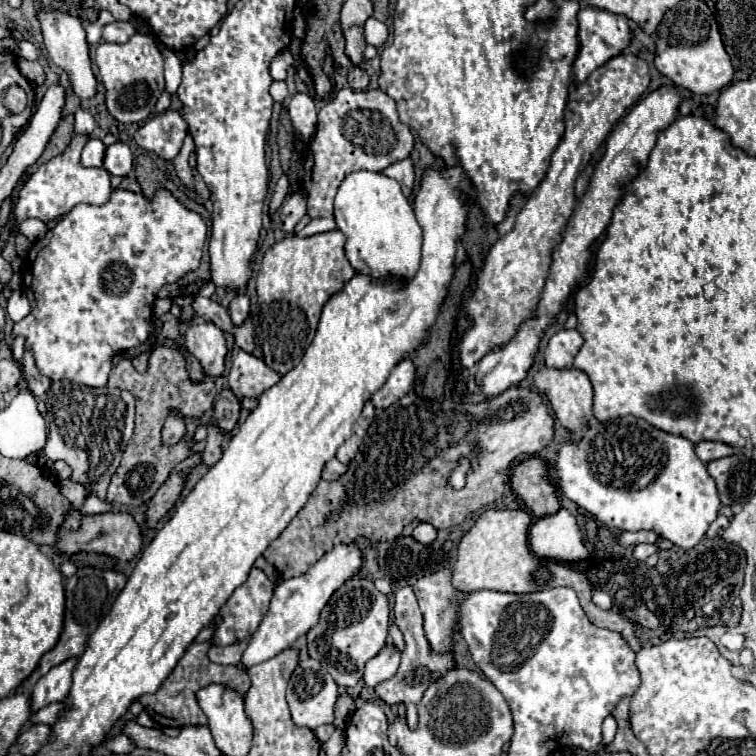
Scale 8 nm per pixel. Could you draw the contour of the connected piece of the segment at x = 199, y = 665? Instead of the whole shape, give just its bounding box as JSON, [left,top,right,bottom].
[139,643,251,727]

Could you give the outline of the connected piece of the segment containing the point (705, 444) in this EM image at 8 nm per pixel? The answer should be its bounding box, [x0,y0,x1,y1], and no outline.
[695,441,735,463]

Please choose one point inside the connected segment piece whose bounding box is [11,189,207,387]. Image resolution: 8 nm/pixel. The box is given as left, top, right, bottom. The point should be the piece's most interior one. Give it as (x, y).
(89, 286)

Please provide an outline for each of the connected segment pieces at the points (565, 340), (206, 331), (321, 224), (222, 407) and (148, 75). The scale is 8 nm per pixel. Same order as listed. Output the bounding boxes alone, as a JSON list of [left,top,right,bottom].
[[543,329,583,369],[181,321,227,377],[297,219,337,237],[209,389,241,433],[95,33,163,125]]

